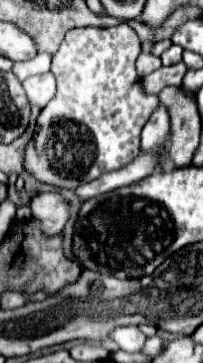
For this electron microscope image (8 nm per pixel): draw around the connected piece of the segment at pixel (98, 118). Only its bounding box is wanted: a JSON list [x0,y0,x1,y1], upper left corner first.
[25,23,159,189]

